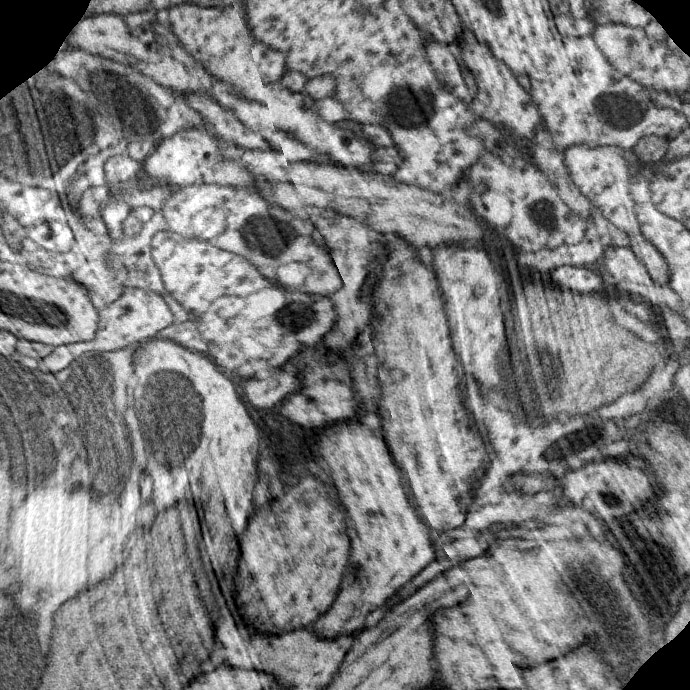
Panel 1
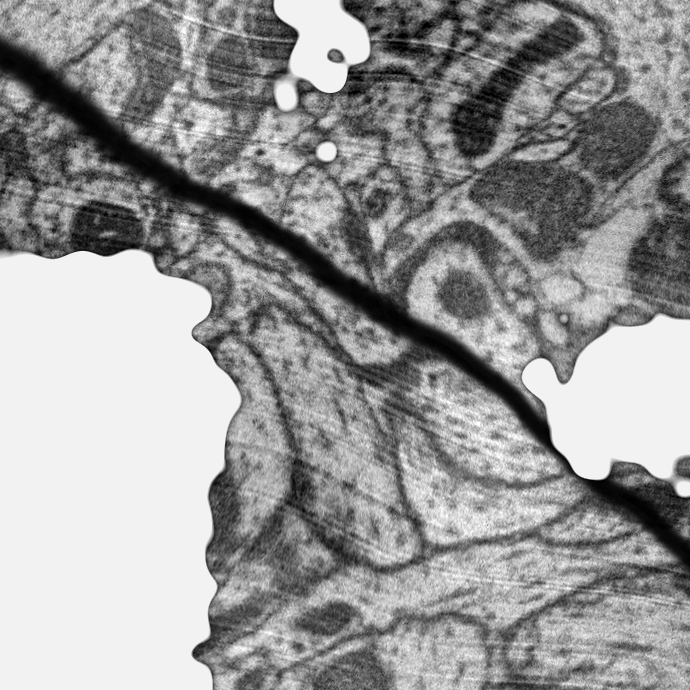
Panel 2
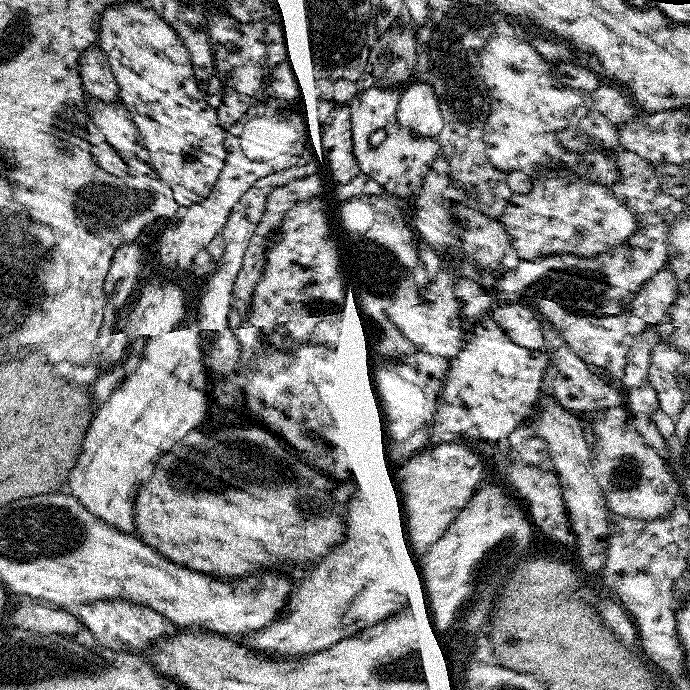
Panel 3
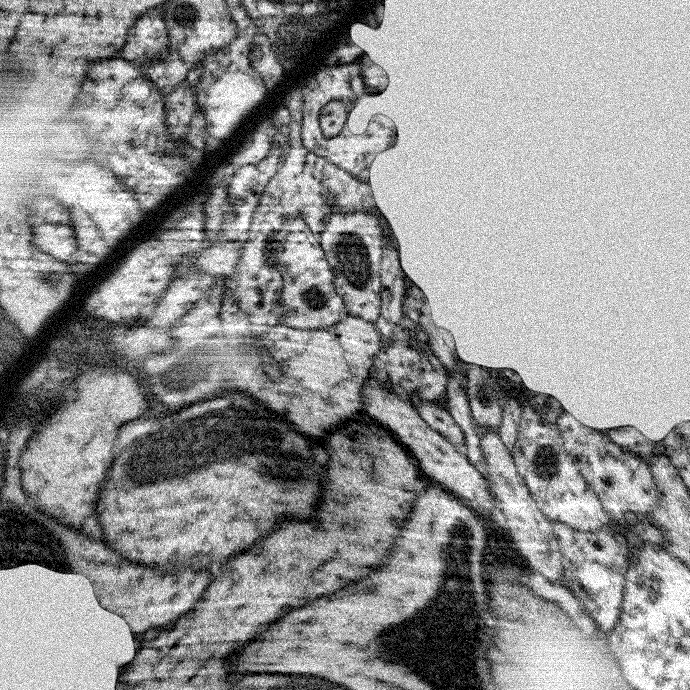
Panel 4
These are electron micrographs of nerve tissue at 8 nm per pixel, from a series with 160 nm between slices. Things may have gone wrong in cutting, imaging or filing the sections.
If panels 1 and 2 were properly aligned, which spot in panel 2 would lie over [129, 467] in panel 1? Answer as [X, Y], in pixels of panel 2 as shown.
[529, 273]

